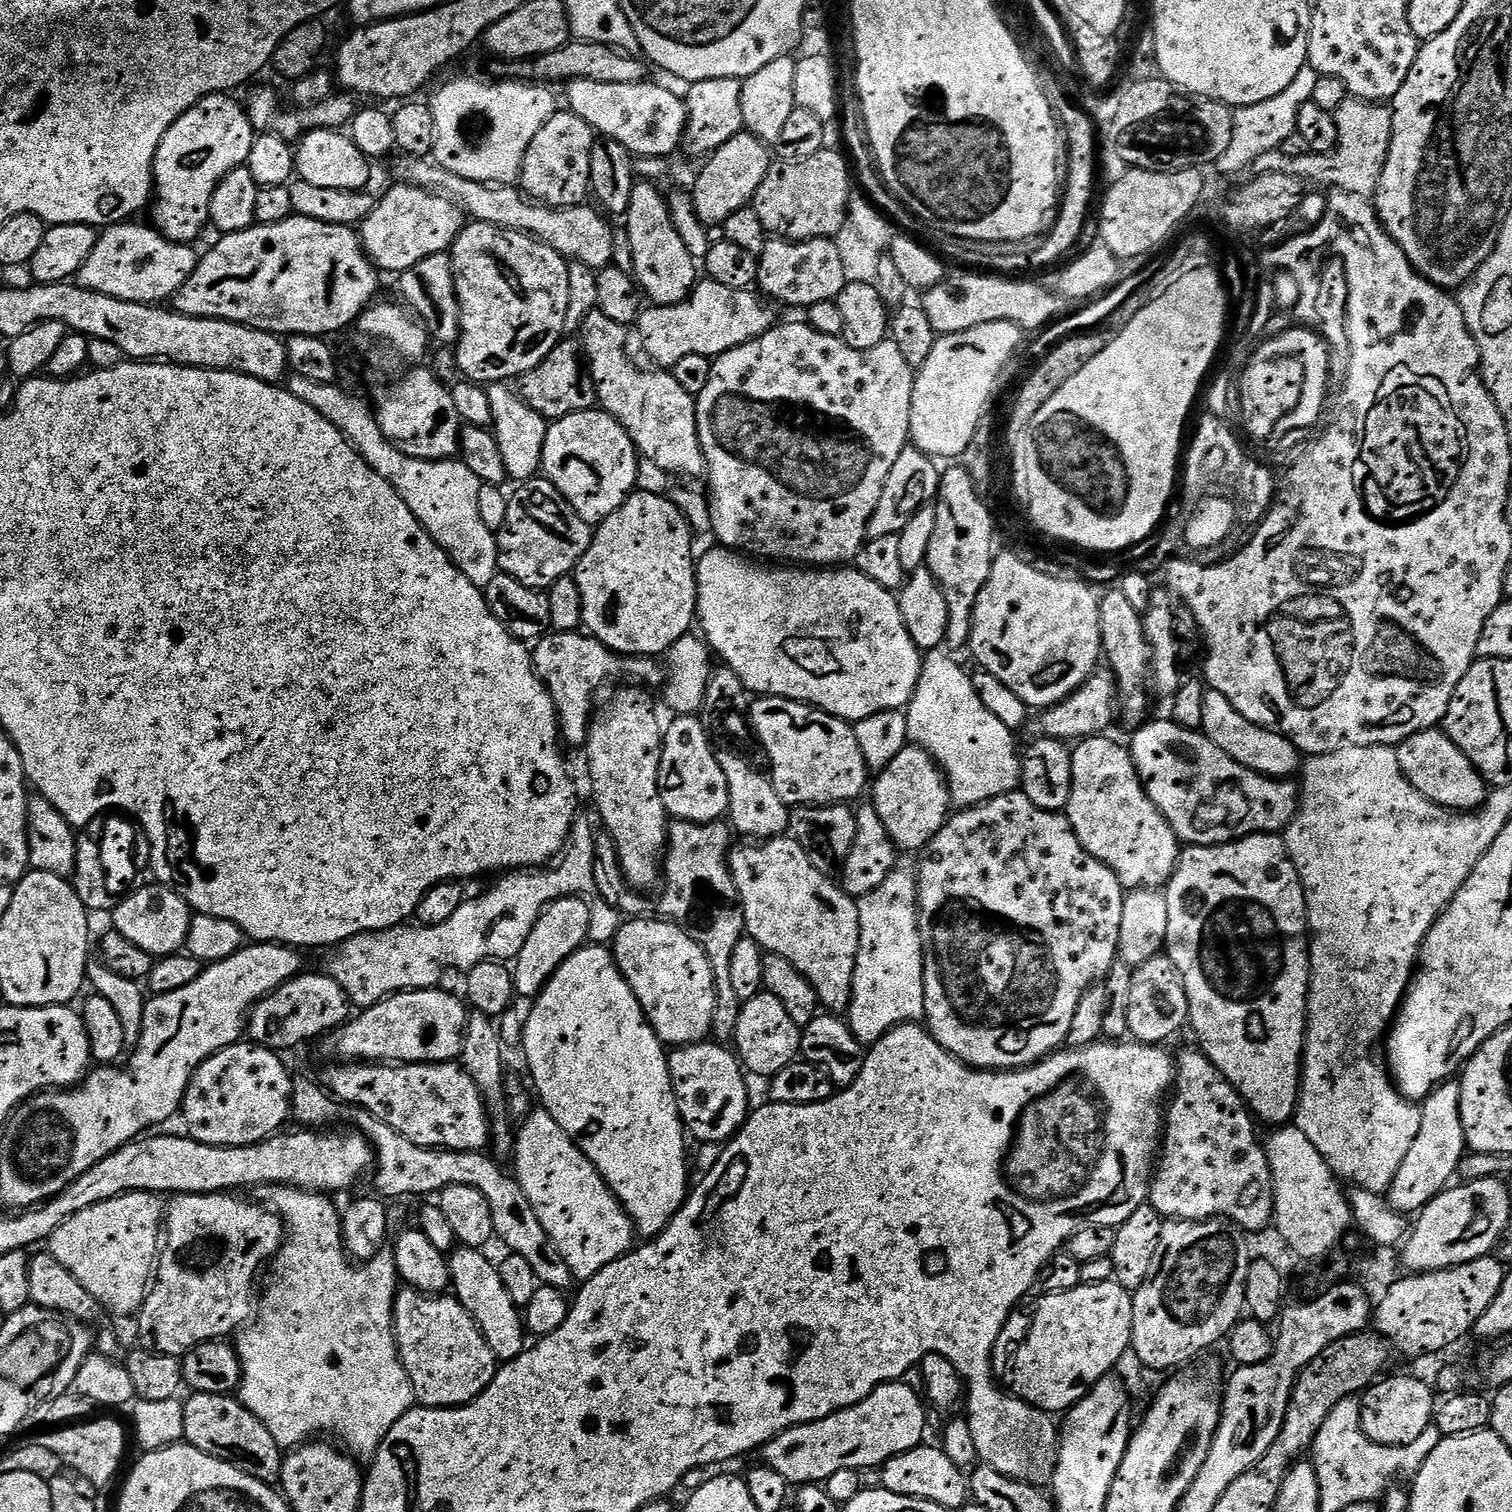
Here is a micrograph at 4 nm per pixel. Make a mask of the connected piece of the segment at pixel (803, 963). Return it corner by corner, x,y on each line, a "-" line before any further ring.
777,838
774,840
766,840
763,842
748,842
745,848
737,847
731,853
730,863
732,865
732,877
738,886
738,894
740,901
744,907
744,931
754,941
758,942
758,946
763,948
765,953
781,956
786,958
786,962
790,962
794,966
794,970
798,970
798,974
802,974
806,978
806,982
810,982
810,986
814,986
814,990
818,994
821,1005
829,1013
844,1014
852,1005
852,987
854,986
854,970
856,969
856,959
858,958
858,946
860,945
860,919
858,918
858,903
853,897
844,893
844,889
839,883
833,882
829,877
824,876
814,866
814,862
810,862
808,852
802,850
802,846
797,840
791,838

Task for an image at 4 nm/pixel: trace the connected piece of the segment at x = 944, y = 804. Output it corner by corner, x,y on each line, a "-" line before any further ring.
915,746
904,748
902,754
875,777
870,788
870,803
878,810
878,818
882,818
882,826
886,826
886,834
890,834
897,849
904,851
905,848
908,852
927,849
948,821
953,807
952,793
939,764
929,752

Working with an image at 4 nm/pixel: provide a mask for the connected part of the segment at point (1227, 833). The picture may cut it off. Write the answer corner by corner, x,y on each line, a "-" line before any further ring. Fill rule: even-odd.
1171,718
1154,720
1141,724
1131,733
1132,761
1150,802
1154,802
1166,822
1170,822
1181,845
1209,848
1247,836
1280,834
1291,824
1296,811
1300,809
1300,789
1291,779
1263,776
1234,762
1234,758
1214,746
1214,742
1210,742
1203,731
1191,732
1189,728
1178,726

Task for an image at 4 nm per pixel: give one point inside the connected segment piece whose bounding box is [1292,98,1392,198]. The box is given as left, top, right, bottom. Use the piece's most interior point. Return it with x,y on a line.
1364,130

